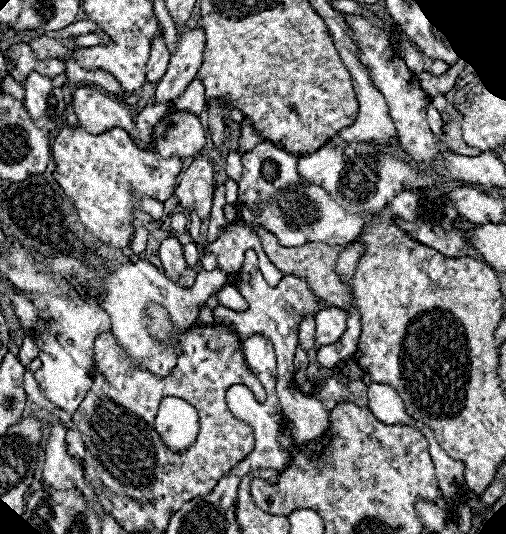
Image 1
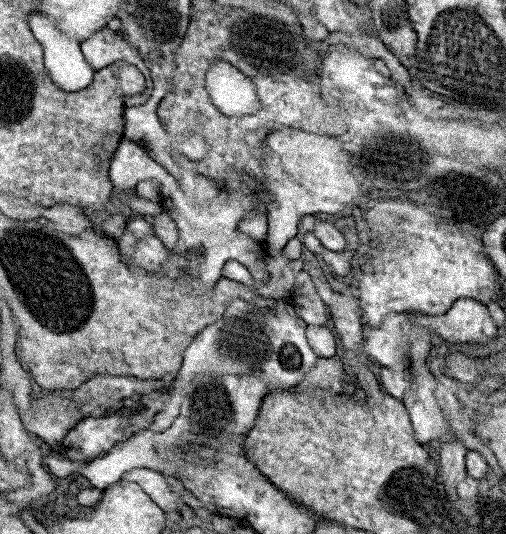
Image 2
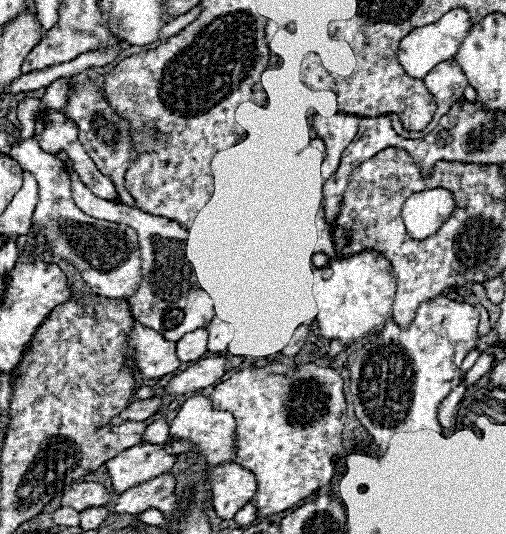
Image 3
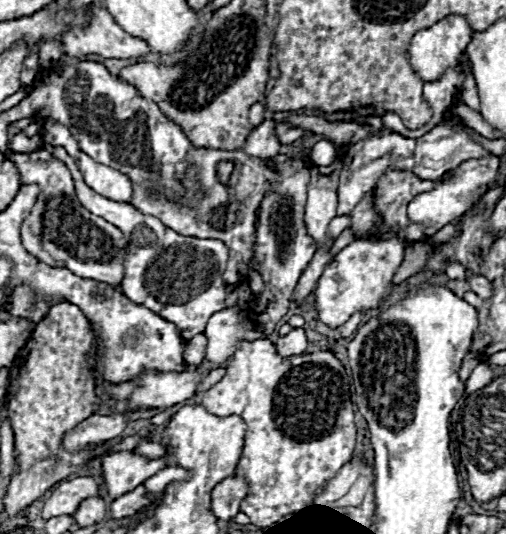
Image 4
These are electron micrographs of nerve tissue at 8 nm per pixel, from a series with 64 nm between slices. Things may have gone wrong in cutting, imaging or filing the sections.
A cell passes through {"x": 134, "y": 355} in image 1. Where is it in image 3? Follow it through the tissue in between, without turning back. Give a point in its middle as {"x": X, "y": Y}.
{"x": 353, "y": 297}

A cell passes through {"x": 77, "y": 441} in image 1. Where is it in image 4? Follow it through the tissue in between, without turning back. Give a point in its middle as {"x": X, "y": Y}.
{"x": 482, "y": 286}

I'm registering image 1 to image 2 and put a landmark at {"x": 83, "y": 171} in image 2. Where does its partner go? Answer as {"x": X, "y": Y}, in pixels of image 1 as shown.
{"x": 347, "y": 438}

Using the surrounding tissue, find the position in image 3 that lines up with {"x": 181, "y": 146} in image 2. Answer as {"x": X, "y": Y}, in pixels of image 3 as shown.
{"x": 361, "y": 176}

